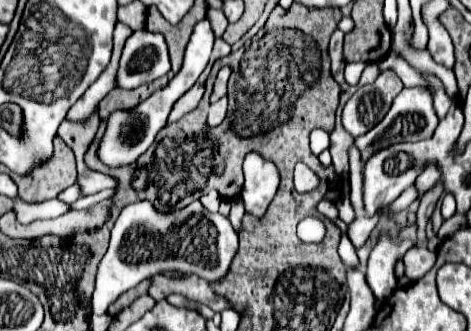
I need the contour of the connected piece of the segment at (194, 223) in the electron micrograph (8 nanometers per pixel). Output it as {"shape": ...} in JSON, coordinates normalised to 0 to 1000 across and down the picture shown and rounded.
{"shape":[[[316,604],[274,616],[253,647],[236,737],[206,816],[206,858],[197,882],[197,943],[223,949],[227,924],[257,888],[287,870],[295,852],[346,822],[389,822],[435,840],[439,852],[469,852],[486,828],[486,804],[507,755],[507,719],[486,659],[448,647],[423,604],[367,640],[333,634]]]}

